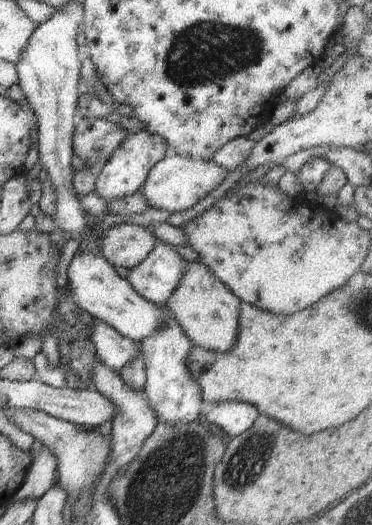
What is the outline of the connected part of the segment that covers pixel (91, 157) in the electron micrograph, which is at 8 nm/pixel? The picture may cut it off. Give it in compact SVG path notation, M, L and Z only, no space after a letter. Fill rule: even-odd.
M79 117L72 145L76 155L86 162L87 170L91 167L102 168L127 136L124 128L106 118Z

